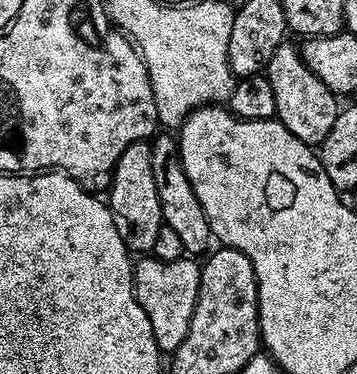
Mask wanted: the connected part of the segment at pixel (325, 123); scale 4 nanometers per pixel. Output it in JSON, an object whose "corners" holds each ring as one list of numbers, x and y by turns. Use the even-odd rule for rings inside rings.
{"corners":[[284,41,269,57,269,65,266,72,269,85,273,85,273,98,277,101,275,118,293,137,308,145,322,145,325,137,329,137,329,129,333,129,333,121,337,121,341,110,340,100,335,92,330,91,327,86,303,64,303,56,291,44,291,41]]}

